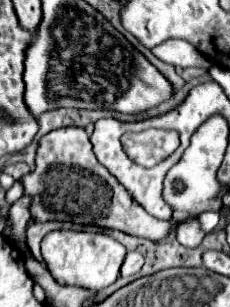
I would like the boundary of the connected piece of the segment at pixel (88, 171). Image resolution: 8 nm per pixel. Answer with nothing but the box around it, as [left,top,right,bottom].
[22,127,170,239]

